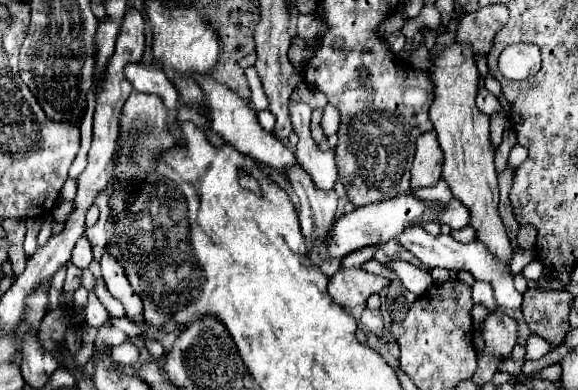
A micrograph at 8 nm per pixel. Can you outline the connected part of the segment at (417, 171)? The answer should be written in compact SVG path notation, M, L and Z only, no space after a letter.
M432 130L430 134L422 134L418 138L418 148L412 164L412 180L410 188L430 187L436 184L442 176L443 153L436 140L436 132Z

